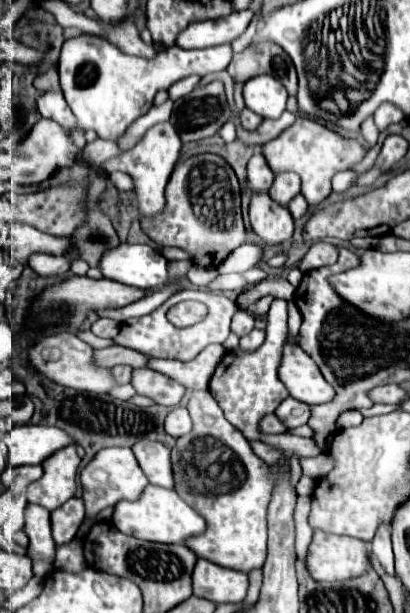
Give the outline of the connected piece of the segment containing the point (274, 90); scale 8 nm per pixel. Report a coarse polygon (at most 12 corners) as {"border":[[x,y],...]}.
{"border":[[274,76],[244,84],[246,106],[262,118],[286,110],[286,88]]}

